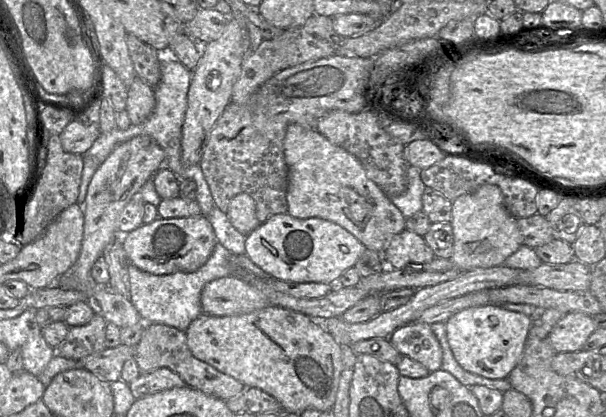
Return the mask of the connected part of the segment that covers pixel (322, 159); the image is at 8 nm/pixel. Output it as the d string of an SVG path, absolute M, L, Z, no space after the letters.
M292 123L284 139L288 167L287 214L299 219L322 218L338 224L354 235L366 248L382 254L389 241L405 228L406 218L381 188L370 180L361 163L345 149L334 145L317 130Z

